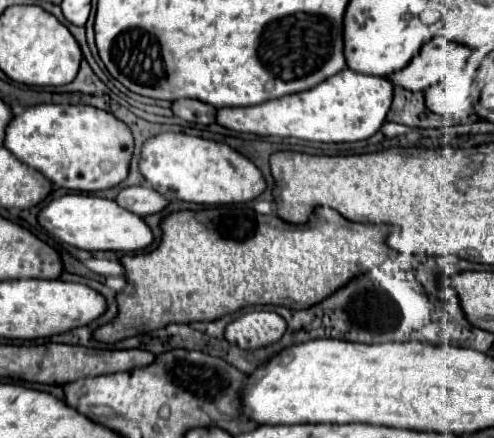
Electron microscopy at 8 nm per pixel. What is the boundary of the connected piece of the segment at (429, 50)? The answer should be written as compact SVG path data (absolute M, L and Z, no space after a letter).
M432 37L428 45L422 47L422 53L418 53L402 73L390 77L390 81L406 91L424 91L450 71L462 71L470 53L464 45L446 41L444 37Z

